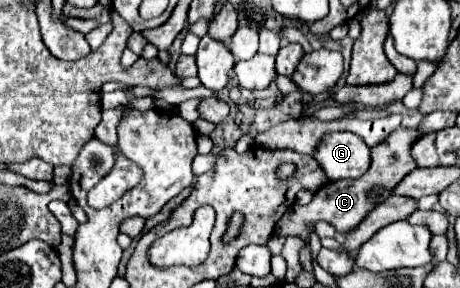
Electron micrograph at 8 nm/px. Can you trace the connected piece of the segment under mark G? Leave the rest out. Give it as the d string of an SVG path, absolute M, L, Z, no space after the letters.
M348 131L326 133L312 157L330 181L356 179L370 167L370 149L358 135Z

